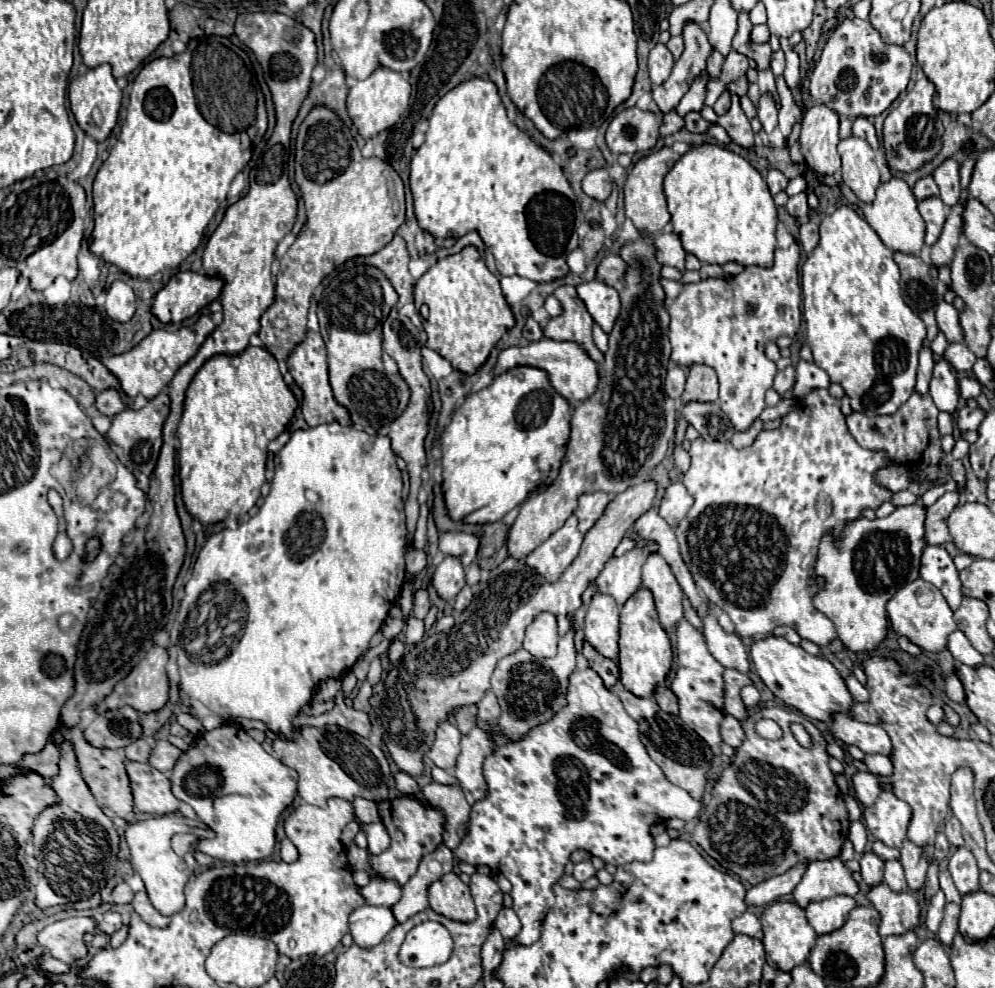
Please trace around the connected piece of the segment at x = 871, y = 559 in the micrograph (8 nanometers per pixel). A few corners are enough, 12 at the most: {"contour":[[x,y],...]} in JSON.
{"contour":[[925,508],[823,538],[813,604],[851,652],[887,636],[887,602],[919,578]]}

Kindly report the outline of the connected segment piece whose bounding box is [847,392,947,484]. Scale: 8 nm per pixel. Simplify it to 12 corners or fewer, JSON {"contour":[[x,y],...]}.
{"contour":[[913,392],[891,416],[847,416],[853,438],[885,450],[913,484],[943,466],[937,406]]}

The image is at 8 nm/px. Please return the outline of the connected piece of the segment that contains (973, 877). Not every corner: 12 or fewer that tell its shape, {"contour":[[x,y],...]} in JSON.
{"contour":[[971,850],[949,858],[949,872],[961,894],[979,890],[979,868]]}

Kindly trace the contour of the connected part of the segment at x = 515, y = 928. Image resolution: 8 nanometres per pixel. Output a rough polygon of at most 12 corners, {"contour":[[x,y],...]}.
{"contour":[[503,908],[495,926],[509,942],[521,932],[521,922],[511,908]]}

